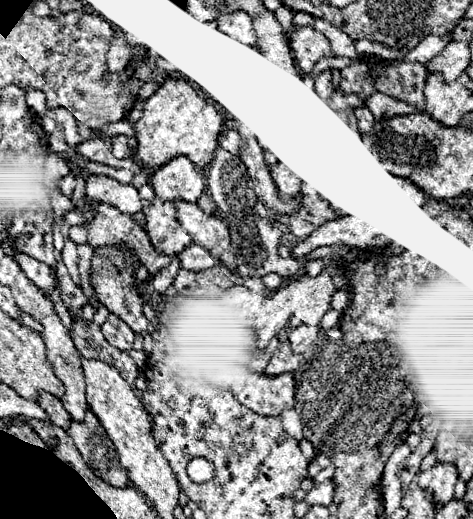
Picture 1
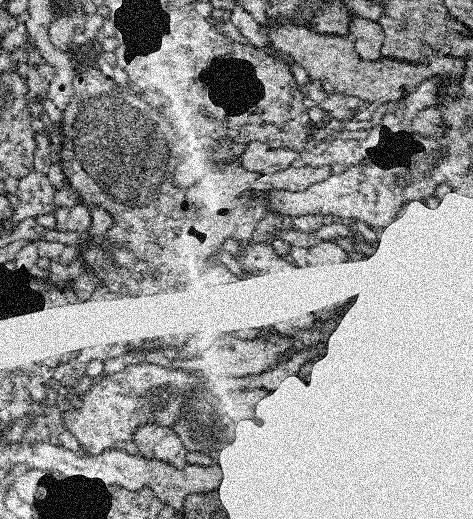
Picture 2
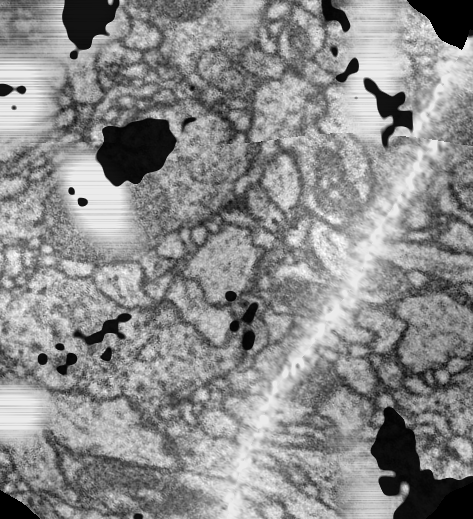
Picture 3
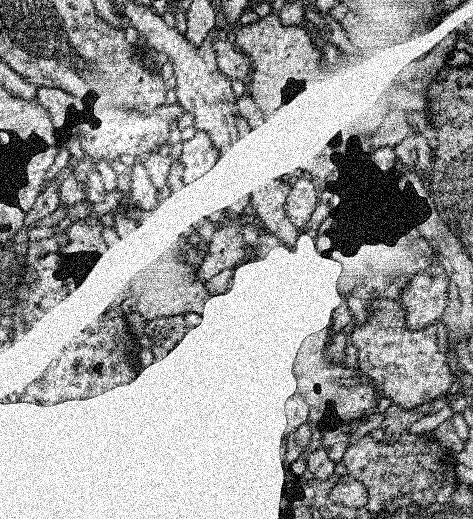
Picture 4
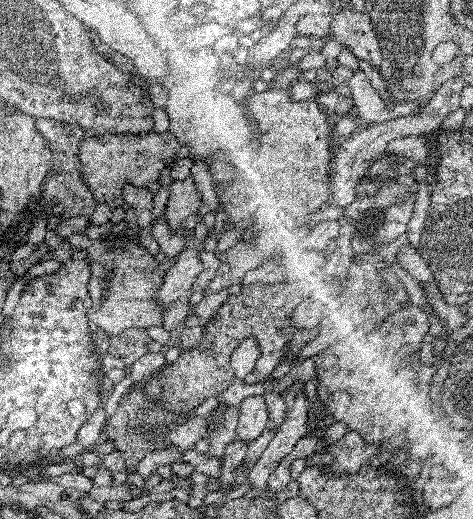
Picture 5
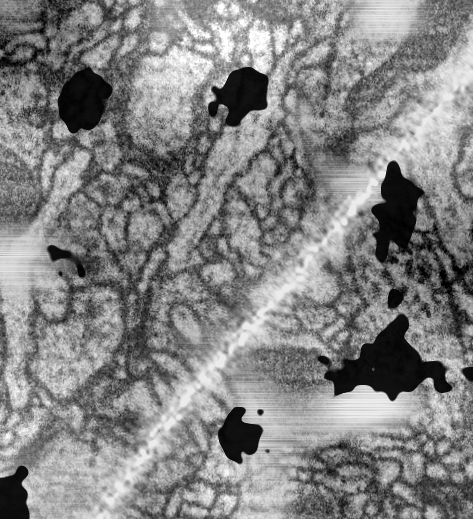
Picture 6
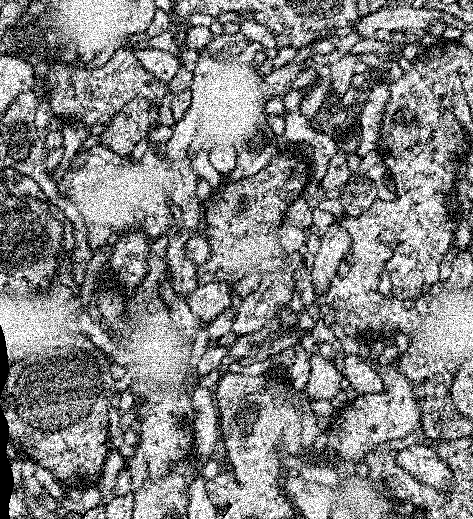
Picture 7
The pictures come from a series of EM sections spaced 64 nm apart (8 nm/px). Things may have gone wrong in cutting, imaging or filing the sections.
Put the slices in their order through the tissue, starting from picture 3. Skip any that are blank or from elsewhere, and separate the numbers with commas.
3, 1, 2, 6, 4, 5, 7

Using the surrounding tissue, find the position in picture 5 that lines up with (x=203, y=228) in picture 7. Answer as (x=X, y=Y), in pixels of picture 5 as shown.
(x=287, y=344)

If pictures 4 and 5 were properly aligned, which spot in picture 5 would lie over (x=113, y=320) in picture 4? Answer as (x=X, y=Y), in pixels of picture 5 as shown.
(x=79, y=331)

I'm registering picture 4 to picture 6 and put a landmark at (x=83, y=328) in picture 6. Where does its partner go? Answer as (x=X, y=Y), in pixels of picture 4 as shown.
(x=393, y=335)

